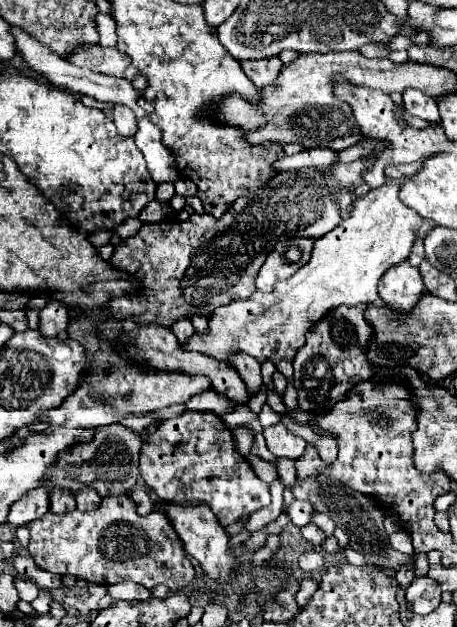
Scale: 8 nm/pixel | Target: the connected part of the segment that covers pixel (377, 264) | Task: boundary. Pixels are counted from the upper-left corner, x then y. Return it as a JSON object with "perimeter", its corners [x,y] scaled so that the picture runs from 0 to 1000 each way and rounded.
{"perimeter":[[[921,260],[851,263],[842,270],[847,292],[812,301],[803,311],[777,317],[764,349],[751,349],[729,368],[689,384],[681,413],[641,442],[602,455],[593,467],[558,464],[545,477],[505,480],[470,493],[457,509],[453,534],[422,534],[409,553],[479,576],[497,576],[510,563],[554,566],[575,576],[641,576],[654,553],[667,550],[667,534],[720,496],[742,486],[821,483],[829,477],[825,451],[842,432],[899,407],[899,394],[921,362],[921,343],[877,324],[869,305],[886,279],[904,279]]]}

